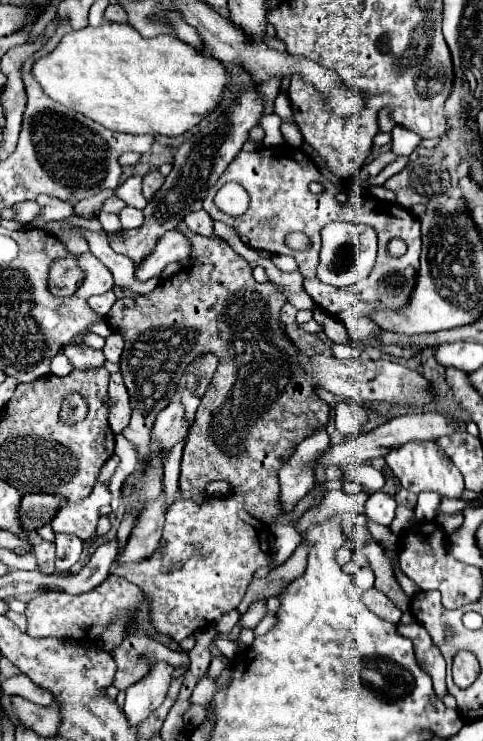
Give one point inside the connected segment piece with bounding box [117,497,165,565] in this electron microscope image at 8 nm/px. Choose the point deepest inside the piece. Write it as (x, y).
(147, 533)

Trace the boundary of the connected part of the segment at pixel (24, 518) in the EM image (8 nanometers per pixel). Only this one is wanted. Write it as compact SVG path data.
M27 493L21 497L21 511L19 519L25 531L33 533L41 529L43 525L49 525L55 511L63 505L61 499L55 495L45 495L45 493Z

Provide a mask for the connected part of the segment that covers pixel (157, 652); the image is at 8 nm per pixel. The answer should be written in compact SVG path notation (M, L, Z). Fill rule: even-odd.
M129 635L123 639L123 643L113 651L113 659L117 663L117 675L113 685L121 691L125 691L129 685L135 683L135 679L141 679L149 673L149 667L161 659L163 645L155 639L143 637L143 635Z

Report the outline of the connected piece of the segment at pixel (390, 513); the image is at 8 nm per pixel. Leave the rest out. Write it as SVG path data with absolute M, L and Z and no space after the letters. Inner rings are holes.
M377 491L377 493L369 495L369 499L365 503L365 515L371 521L389 527L393 517L395 517L395 507L397 507L397 503L391 495L387 495L383 491Z

